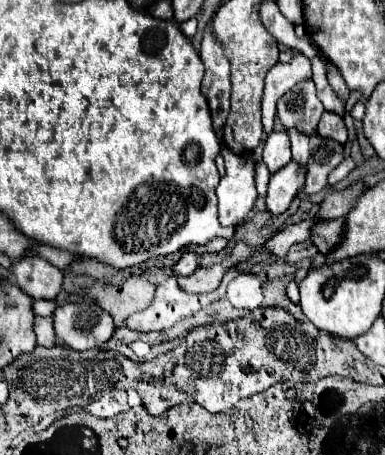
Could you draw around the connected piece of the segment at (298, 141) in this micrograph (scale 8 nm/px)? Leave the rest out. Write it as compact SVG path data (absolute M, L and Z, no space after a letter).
M287 130L289 138L291 138L291 150L293 150L293 160L305 164L309 158L309 136L303 136L301 132L295 130Z

